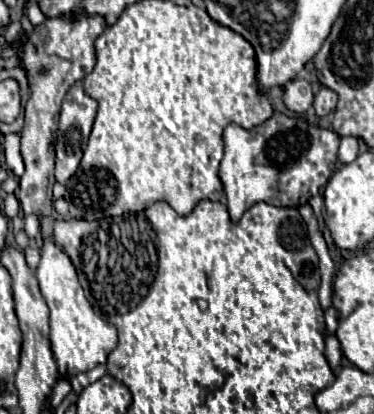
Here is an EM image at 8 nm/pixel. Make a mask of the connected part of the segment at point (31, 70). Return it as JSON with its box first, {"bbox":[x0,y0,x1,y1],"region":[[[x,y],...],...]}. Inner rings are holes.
{"bbox":[19,16,105,216],"region":[[[81,16],[75,22],[65,18],[47,18],[35,26],[27,36],[21,64],[29,78],[29,100],[25,106],[25,126],[21,136],[21,156],[25,160],[25,174],[19,180],[19,202],[25,214],[49,216],[53,208],[53,162],[55,162],[55,138],[61,102],[73,82],[83,80],[95,66],[95,38],[105,30],[101,16]]]}

